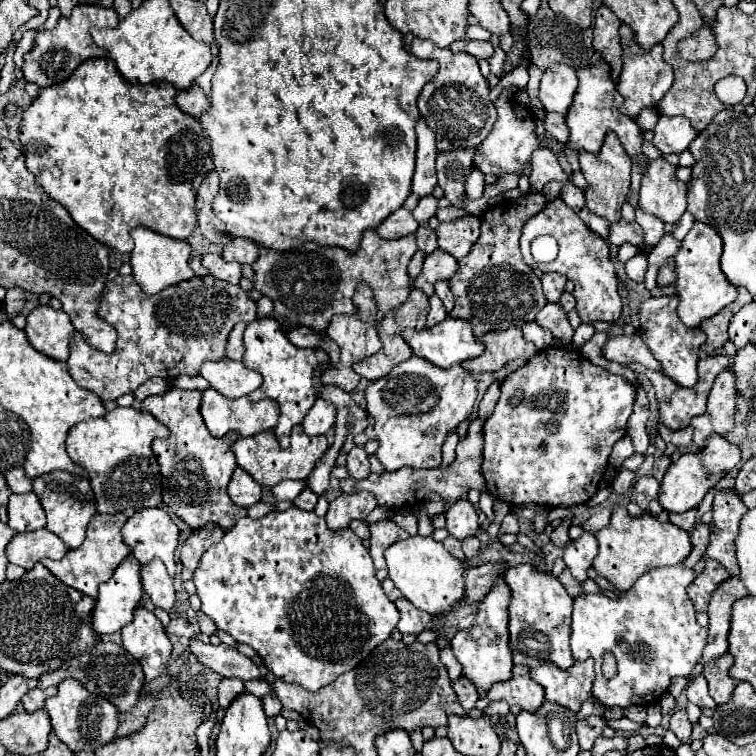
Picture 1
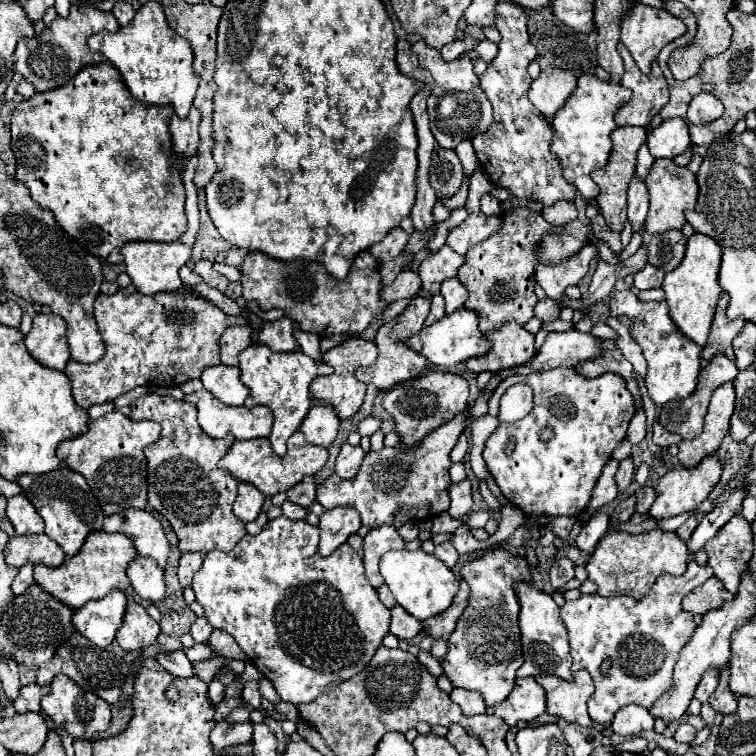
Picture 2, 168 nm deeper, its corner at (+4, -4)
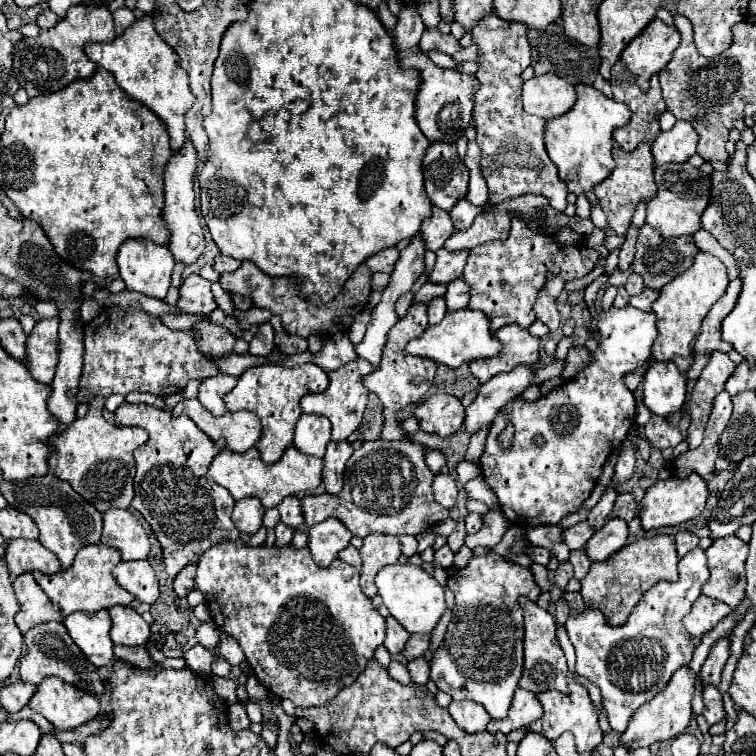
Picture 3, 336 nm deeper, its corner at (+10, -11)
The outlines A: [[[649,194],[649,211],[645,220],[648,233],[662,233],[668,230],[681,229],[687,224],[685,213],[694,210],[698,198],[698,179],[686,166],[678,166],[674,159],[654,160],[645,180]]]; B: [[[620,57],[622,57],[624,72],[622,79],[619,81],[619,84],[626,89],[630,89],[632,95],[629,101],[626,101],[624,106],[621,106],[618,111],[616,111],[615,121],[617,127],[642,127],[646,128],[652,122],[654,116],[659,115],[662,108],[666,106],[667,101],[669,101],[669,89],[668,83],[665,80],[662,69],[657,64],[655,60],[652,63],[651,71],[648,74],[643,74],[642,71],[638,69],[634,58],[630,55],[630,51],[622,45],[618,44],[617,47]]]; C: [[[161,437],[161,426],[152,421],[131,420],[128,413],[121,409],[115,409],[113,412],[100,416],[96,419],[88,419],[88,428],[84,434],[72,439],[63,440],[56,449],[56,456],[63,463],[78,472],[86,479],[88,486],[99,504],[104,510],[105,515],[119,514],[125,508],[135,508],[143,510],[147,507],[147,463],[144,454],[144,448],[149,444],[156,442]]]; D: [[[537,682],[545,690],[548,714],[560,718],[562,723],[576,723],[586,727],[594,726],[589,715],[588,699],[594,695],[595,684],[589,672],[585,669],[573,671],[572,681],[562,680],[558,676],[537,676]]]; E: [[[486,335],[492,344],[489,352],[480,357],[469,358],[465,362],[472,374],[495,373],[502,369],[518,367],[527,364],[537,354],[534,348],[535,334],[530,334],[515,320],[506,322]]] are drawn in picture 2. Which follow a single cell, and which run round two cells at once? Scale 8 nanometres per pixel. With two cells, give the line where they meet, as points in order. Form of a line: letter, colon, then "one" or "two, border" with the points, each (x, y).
A: one
B: one
C: one
D: one
E: one

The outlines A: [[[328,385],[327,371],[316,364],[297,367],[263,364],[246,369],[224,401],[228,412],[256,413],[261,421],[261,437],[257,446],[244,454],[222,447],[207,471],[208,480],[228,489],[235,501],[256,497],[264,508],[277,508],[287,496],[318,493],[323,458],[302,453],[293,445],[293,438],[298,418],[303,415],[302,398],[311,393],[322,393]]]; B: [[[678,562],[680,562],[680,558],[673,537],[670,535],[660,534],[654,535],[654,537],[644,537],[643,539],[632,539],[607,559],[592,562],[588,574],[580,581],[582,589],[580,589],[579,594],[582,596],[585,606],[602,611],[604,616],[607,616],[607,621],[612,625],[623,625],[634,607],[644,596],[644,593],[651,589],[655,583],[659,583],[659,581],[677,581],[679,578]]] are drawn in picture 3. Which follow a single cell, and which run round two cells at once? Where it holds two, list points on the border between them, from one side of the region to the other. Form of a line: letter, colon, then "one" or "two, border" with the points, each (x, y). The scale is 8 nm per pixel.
A: two, border (292, 444), (283, 451), (275, 462), (265, 462), (259, 456), (256, 449), (257, 446)
B: one

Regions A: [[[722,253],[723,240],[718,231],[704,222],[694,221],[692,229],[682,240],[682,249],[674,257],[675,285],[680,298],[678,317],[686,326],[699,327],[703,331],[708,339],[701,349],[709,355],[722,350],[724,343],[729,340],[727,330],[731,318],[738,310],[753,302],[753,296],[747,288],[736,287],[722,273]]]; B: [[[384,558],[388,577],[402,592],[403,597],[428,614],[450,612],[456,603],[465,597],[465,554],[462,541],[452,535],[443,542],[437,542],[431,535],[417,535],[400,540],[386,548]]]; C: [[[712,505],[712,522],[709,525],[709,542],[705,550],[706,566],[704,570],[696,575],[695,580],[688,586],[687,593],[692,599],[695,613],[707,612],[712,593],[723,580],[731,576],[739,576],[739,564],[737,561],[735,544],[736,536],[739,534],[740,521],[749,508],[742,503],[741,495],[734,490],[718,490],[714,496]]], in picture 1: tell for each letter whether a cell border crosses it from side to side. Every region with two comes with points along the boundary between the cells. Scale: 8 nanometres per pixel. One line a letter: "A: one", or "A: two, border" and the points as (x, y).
A: two, border (738, 287), (737, 295), (729, 304), (711, 316), (706, 317), (699, 326)
B: two, border (442, 542), (448, 551), (463, 562)
C: two, border (705, 557), (708, 556), (717, 560), (731, 575)

